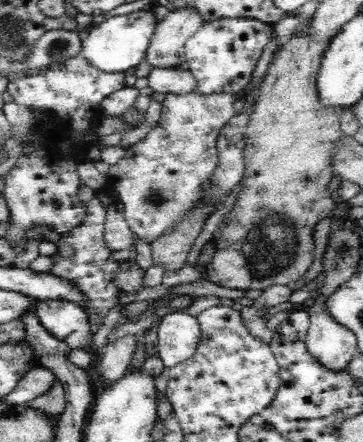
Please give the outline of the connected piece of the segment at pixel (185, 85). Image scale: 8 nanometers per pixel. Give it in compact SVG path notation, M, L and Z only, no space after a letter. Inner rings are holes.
M154 68L147 76L149 87L162 94L191 94L196 87L195 77L189 70L177 68Z

